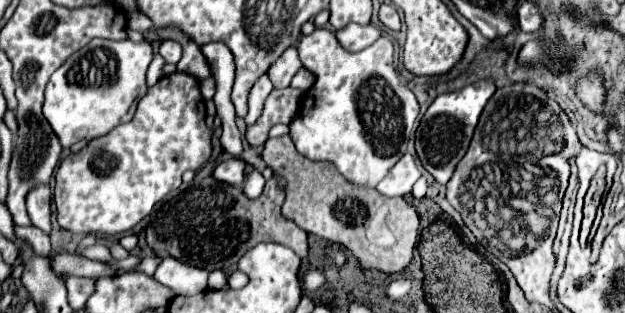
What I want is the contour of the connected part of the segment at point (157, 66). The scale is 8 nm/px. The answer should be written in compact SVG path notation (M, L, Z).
M156 54L152 58L152 64L148 66L148 74L146 74L148 86L154 86L162 78L162 66L164 66L164 58L160 58L160 54Z

